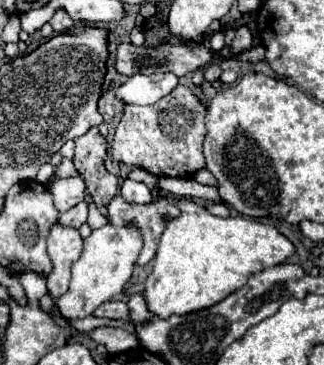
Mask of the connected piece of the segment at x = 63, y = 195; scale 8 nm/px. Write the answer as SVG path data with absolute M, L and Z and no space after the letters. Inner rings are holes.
M81 175L77 177L55 177L49 183L49 193L53 195L53 203L59 209L59 213L71 209L75 203L85 199L85 181Z

